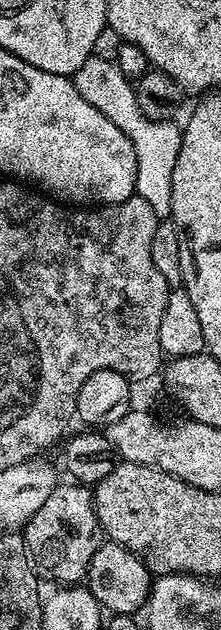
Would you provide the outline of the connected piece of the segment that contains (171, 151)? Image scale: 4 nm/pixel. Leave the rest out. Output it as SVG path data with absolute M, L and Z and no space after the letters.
M92 55L87 62L83 62L83 66L79 66L79 70L71 79L79 95L87 98L87 102L91 102L91 106L95 106L95 110L102 112L107 119L115 122L115 126L119 126L119 130L123 130L123 134L127 134L137 159L136 195L141 196L143 202L147 202L147 206L151 206L151 210L155 210L157 217L168 217L171 210L171 174L175 174L175 158L179 158L182 125L173 120L148 120L143 114L143 110L139 110L134 81L127 79L123 70L119 70L117 63L112 60L104 60Z

